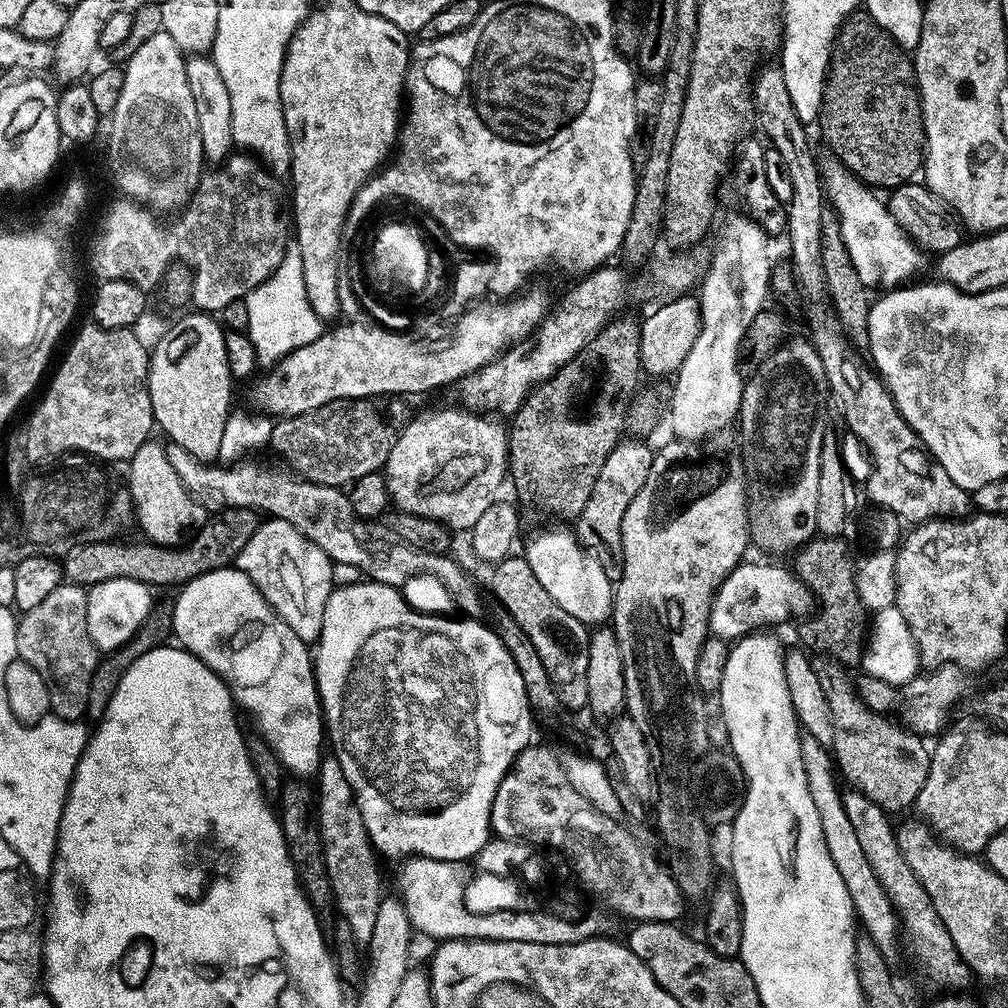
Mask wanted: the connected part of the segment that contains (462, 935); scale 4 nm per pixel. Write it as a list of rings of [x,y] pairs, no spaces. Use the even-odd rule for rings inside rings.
[[[409,857],[398,876],[400,900],[413,929],[437,941],[477,939],[490,941],[533,942],[534,945],[574,945],[589,940],[595,932],[588,922],[568,920],[554,911],[502,910],[488,914],[472,913],[464,904],[465,886],[470,879],[469,865],[457,860]]]

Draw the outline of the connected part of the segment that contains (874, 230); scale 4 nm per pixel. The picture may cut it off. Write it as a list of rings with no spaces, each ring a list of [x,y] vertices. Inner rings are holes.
[[[837,159],[830,160],[822,170],[822,187],[827,203],[836,207],[836,216],[840,219],[838,235],[845,244],[854,270],[869,290],[901,287],[915,268],[923,266],[925,253],[902,231],[896,219],[888,213],[887,203],[879,200],[876,197],[879,195],[871,187],[853,176]]]

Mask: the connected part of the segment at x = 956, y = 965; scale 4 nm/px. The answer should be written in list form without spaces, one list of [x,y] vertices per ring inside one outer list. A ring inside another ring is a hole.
[[[845,791],[842,800],[843,808],[856,830],[864,856],[872,868],[872,872],[885,888],[885,892],[898,914],[907,947],[909,944],[917,964],[934,985],[942,988],[950,986],[952,988],[949,989],[952,990],[964,990],[970,980],[973,980],[973,973],[958,954],[953,939],[950,938],[950,932],[946,930],[937,910],[930,902],[930,896],[926,894],[925,888],[918,882],[918,878],[910,870],[910,866],[906,865],[901,848],[897,844],[895,827],[888,820],[889,815],[859,791]]]

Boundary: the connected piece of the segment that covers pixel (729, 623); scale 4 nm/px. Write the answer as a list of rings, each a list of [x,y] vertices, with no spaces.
[[[746,560],[734,567],[715,591],[708,620],[709,633],[717,639],[732,642],[765,629],[768,624],[784,622],[790,616],[805,617],[813,608],[811,592],[793,571]]]

